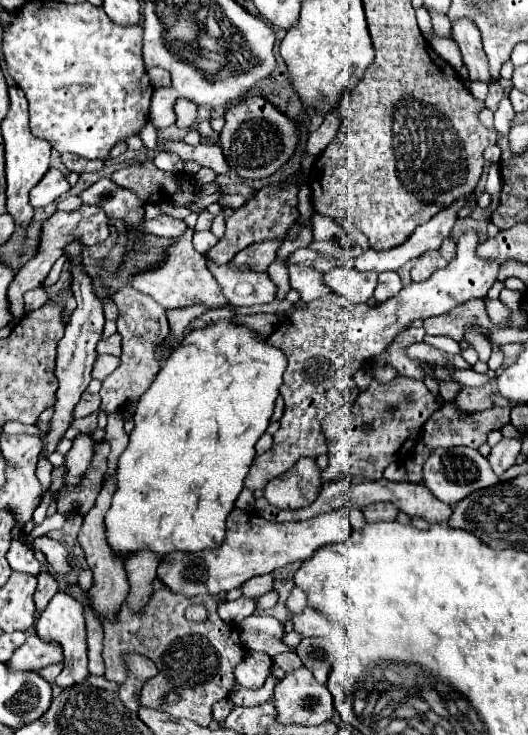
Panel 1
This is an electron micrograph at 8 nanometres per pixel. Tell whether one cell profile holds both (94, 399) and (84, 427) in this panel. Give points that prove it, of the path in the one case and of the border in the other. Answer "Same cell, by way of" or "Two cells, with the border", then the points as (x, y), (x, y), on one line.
Two cells, with the border (73, 419), (85, 418), (86, 416), (92, 414), (93, 412), (99, 411)

